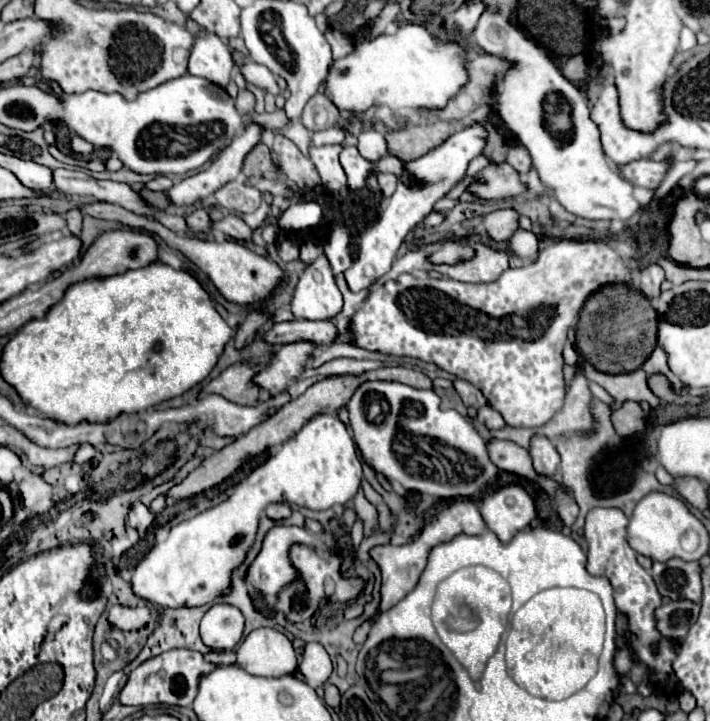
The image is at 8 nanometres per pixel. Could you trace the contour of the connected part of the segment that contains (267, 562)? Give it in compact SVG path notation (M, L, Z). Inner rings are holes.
M274 526L266 532L264 536L264 542L262 542L262 548L258 552L258 556L254 558L254 564L248 566L248 572L246 572L246 582L252 584L256 590L260 590L262 594L268 594L268 596L276 596L280 592L282 586L286 586L288 582L292 582L296 578L296 572L290 564L290 558L288 558L288 548L294 544L294 542L300 542L300 544L308 544L308 546L316 546L318 550L324 550L328 552L328 546L320 540L320 538L314 538L312 534L308 534L304 528L298 528L298 526Z

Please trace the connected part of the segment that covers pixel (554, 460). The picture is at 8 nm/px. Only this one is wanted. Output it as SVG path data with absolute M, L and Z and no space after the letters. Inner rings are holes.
M534 436L532 438L532 448L530 448L530 456L534 462L534 470L540 476L554 476L558 472L560 466L560 456L554 448L554 444L544 438L544 436Z

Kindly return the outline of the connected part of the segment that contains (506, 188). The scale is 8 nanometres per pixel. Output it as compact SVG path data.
M506 162L486 166L470 184L470 190L484 200L504 200L526 190L520 174Z

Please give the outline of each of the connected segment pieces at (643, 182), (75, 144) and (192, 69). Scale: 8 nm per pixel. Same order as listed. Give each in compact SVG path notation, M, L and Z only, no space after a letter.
M644 158L644 160L636 160L636 162L630 162L630 164L618 166L620 174L628 182L632 182L634 186L648 188L648 190L658 190L670 168L672 168L670 158L664 158L664 160Z
M72 134L72 138L70 138L70 150L72 150L72 152L78 152L78 154L90 154L90 152L94 150L94 146L92 146L90 142L82 140L80 136Z
M212 34L196 36L188 64L190 74L206 78L220 88L226 88L232 78L232 68L234 62L230 56L230 46L226 42Z

